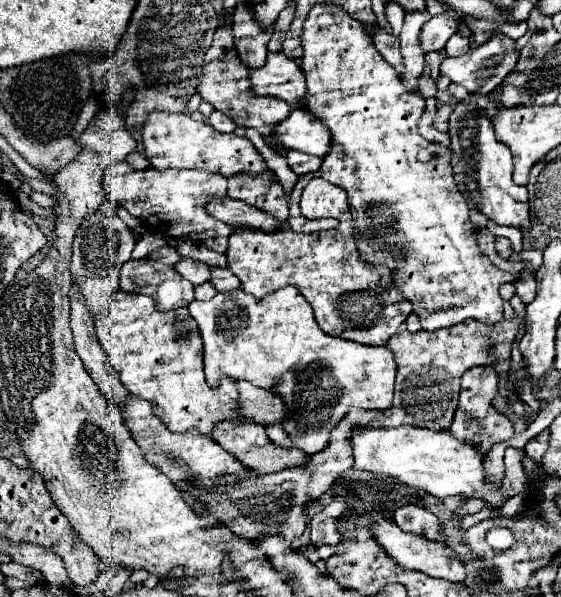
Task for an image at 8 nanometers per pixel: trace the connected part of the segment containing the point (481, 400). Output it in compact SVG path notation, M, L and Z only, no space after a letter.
M474 367L470 371L466 371L462 375L462 389L460 389L460 405L456 409L456 417L454 417L454 423L450 427L450 433L454 433L454 437L458 439L472 439L472 441L478 441L480 449L486 453L492 447L494 443L498 441L504 441L508 437L514 435L514 427L510 423L510 419L502 413L498 413L494 407L492 407L492 397L496 395L498 391L498 375L494 371L494 367Z

